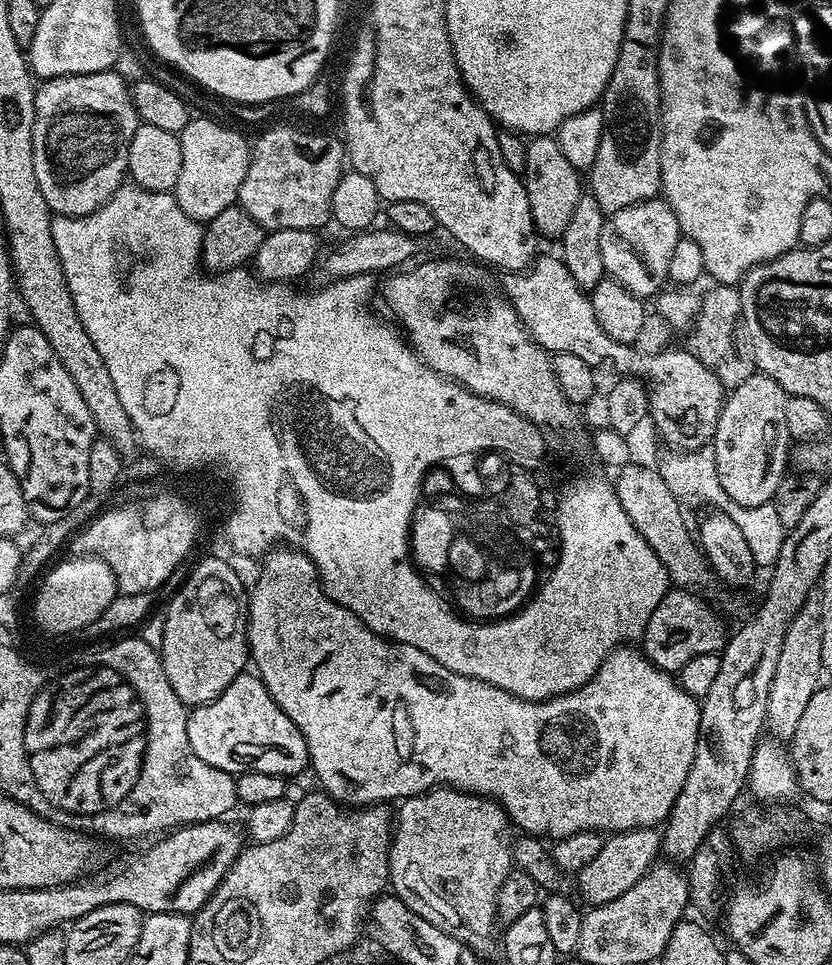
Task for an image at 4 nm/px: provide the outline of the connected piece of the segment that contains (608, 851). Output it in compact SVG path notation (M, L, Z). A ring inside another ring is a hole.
M631 828L625 832L613 832L605 839L602 850L578 874L580 892L595 906L614 902L626 890L630 890L636 882L647 874L649 868L657 863L662 850L662 836L656 828Z

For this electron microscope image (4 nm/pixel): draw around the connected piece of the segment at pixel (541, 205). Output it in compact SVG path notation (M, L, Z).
M553 135L533 137L527 143L527 162L522 173L527 201L530 202L531 220L541 236L558 238L566 230L570 216L584 194L584 184L579 169L563 156Z

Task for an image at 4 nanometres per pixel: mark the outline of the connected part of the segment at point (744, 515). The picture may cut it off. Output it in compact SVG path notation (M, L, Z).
M711 447L698 448L694 452L672 450L667 454L669 456L664 454L659 457L658 471L660 477L666 482L666 486L670 486L670 494L678 497L681 505L684 506L708 503L709 509L726 509L731 521L738 524L739 529L742 530L743 537L749 542L755 567L760 570L762 568L764 570L771 569L778 558L778 550L782 550L782 542L786 535L786 530L778 518L778 510L774 510L771 502L762 506L747 508L746 506L738 506L738 502L729 500L718 482L718 470L716 469Z

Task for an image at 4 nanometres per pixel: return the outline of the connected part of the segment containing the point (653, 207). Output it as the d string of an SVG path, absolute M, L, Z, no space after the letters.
M643 200L611 213L602 226L602 266L611 279L641 298L655 297L668 280L671 255L682 233L666 200Z

